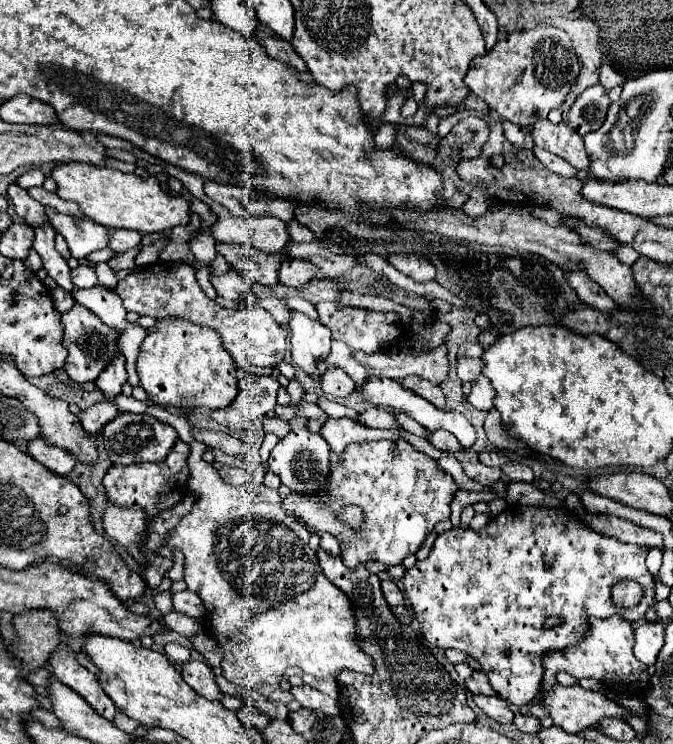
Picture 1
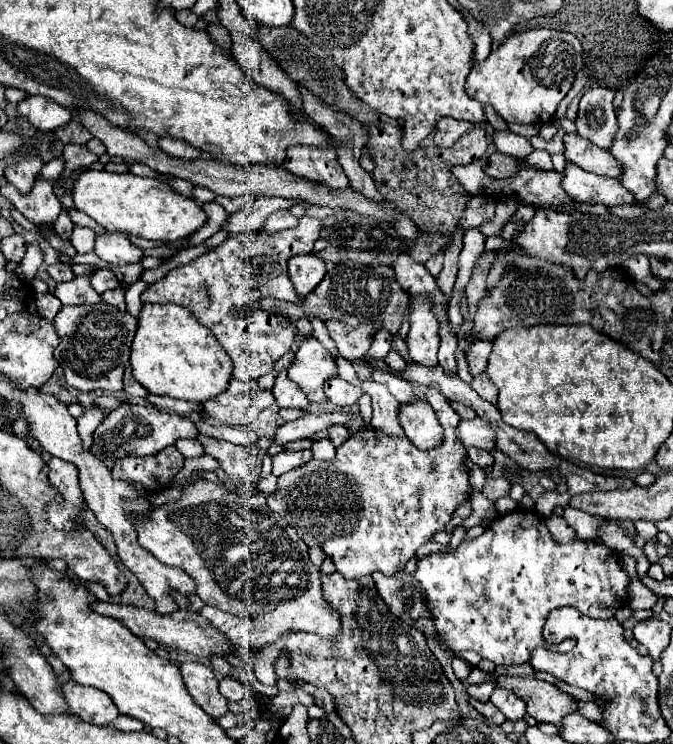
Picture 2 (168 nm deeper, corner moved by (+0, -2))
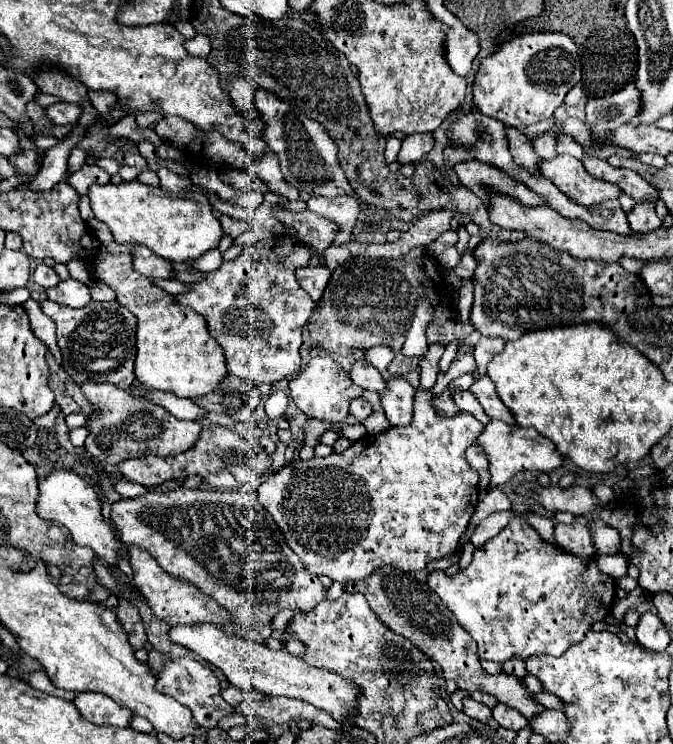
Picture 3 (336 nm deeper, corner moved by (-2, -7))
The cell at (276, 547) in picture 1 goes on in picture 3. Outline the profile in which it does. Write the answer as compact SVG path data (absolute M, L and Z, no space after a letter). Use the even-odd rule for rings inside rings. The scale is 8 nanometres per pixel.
M180 487L166 493L146 493L134 499L120 499L110 513L124 545L136 545L148 551L158 565L172 577L194 583L202 593L232 613L234 619L248 623L262 639L272 635L272 617L286 607L310 611L326 595L326 587L316 575L304 571L300 559L290 551L284 535L260 507L256 493L244 491L200 491Z

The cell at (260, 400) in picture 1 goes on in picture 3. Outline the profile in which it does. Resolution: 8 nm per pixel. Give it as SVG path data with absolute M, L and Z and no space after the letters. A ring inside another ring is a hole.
M226 375L220 385L216 385L216 391L196 399L196 403L208 411L226 413L236 421L248 421L252 419L254 409L260 405L260 399L260 391L254 383Z

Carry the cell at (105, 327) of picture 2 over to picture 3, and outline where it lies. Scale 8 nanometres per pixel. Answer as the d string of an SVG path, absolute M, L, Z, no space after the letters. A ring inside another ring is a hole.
M50 299L40 303L42 311L56 323L56 339L64 359L64 371L74 383L82 385L86 381L112 383L116 387L130 387L134 381L134 355L136 355L136 317L118 305L116 301L100 303L90 301L90 305L72 309Z

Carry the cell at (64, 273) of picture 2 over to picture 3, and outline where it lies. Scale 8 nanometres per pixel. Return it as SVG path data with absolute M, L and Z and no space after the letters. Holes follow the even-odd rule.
M40 263L40 265L36 267L36 271L34 271L34 281L36 281L42 289L50 289L50 287L58 285L60 277L56 275L56 271L54 271L52 267L48 267L48 265Z

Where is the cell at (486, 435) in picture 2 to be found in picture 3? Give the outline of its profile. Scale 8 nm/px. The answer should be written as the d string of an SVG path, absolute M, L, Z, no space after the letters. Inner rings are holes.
M490 421L486 425L486 429L482 431L482 435L478 437L478 445L484 447L488 461L490 461L490 483L488 489L498 487L506 481L512 479L512 475L516 475L518 471L542 471L542 473L550 473L554 469L558 469L562 465L562 455L556 453L556 445L552 441L548 441L546 437L542 437L540 433L536 433L534 429L524 429L524 427L512 427L506 425L502 421Z

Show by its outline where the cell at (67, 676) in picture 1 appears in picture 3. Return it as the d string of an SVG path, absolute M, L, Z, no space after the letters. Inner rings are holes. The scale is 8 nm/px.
M78 693L74 705L80 711L80 715L94 725L108 723L116 727L126 727L132 719L132 711L126 711L102 693Z

